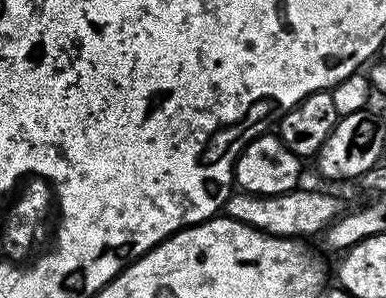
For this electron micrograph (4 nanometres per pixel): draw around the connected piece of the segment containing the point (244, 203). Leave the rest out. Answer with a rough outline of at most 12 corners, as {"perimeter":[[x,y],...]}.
{"perimeter":[[326,192],[231,193],[225,213],[278,237],[321,233],[345,208]]}

